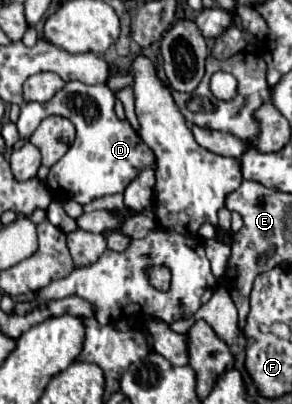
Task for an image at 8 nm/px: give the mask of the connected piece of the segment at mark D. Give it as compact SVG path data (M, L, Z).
M67 82L51 102L27 102L21 106L21 114L17 120L17 130L21 138L29 138L39 122L47 116L63 116L75 124L76 137L66 154L50 168L47 186L61 200L75 200L79 204L89 204L95 198L123 192L129 182L143 170L151 166L155 156L149 146L135 134L127 120L119 120L113 112L115 92L107 84L83 84L83 82Z

